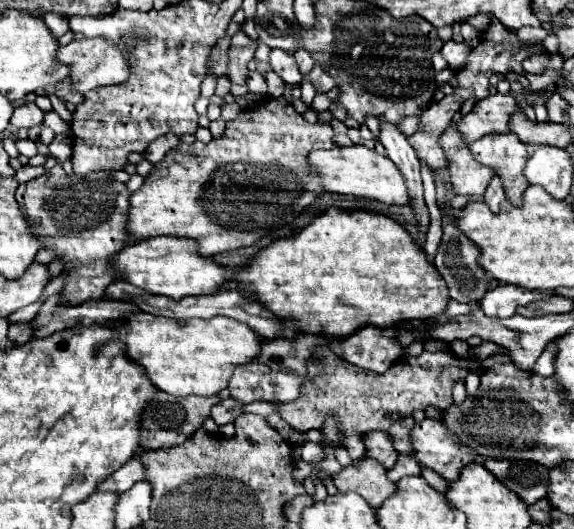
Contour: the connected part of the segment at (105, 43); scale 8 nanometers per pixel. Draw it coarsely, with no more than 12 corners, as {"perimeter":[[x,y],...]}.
{"perimeter":[[105,36],[73,40],[57,56],[73,66],[77,92],[129,78],[127,56],[145,40],[123,48]]}

